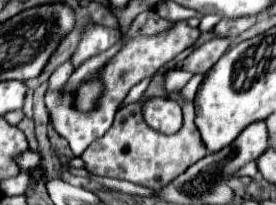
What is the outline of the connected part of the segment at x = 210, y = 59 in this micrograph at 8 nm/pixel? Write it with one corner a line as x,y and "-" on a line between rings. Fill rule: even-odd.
215,37
215,39
207,41
207,43
203,43
201,47
193,49
183,61
179,61
179,63
175,65
175,69
189,71
189,73
193,73
193,75
197,75
197,73
203,75
203,73
207,73
207,71
213,67
213,63
229,49
229,45
231,45
229,39

